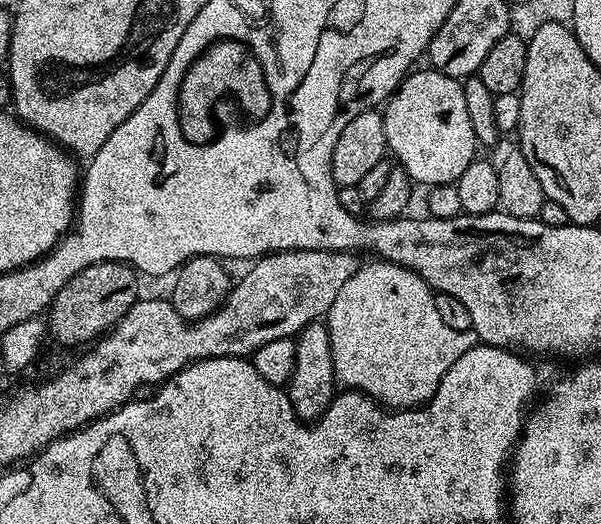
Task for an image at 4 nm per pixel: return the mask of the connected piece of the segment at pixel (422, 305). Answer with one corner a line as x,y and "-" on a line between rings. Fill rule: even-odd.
387,261
365,262
338,289
334,305
330,305
326,326
330,333
330,349
334,357
334,373
341,388
361,391
373,401
389,409
420,409
429,403
442,381
446,369
472,347
477,346
475,330
450,329
438,314
436,295
422,277
410,269

